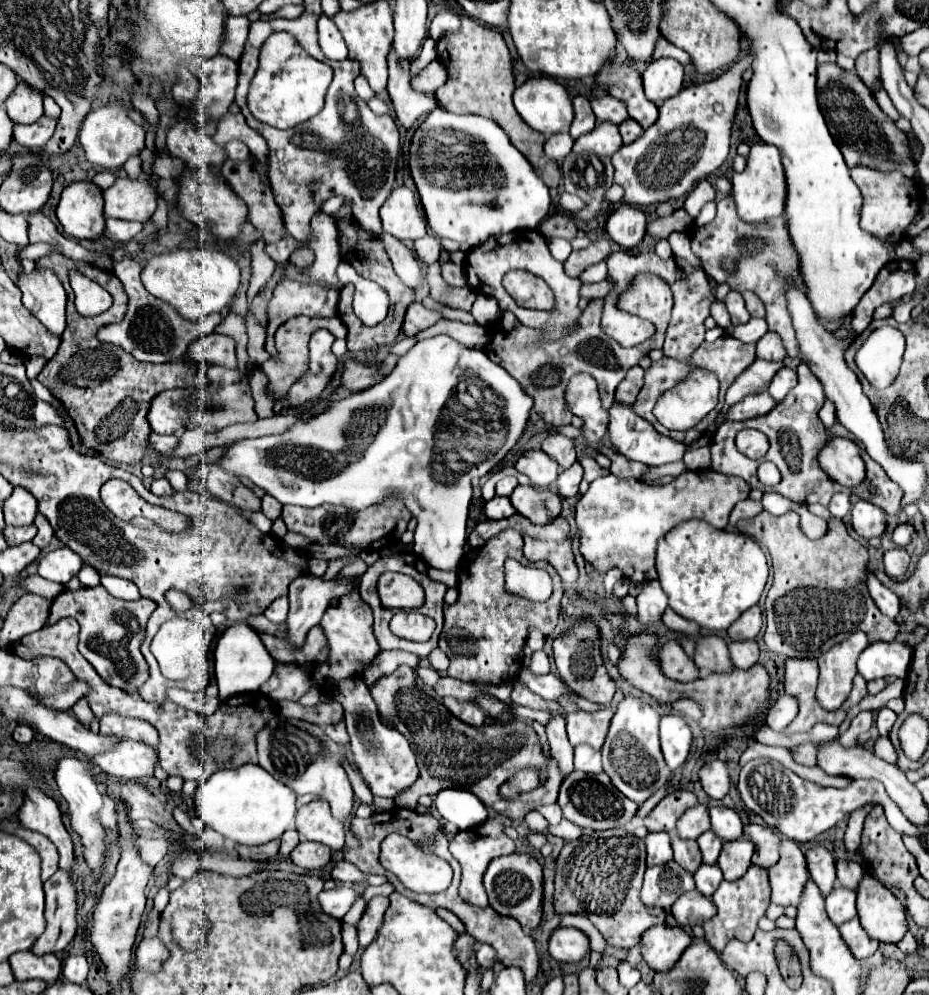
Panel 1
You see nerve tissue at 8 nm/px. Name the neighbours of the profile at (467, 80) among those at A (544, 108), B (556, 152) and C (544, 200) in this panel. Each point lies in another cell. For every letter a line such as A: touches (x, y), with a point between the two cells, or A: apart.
A: touches (522, 118)
B: touches (547, 154)
C: touches (506, 134)

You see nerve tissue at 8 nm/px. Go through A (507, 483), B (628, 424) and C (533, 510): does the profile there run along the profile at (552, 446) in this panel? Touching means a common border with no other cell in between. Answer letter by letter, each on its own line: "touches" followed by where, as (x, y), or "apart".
A: apart
B: apart
C: apart

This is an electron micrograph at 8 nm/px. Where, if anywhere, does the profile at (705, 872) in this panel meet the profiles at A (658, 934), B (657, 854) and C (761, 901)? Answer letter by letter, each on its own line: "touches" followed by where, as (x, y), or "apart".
A: apart
B: apart
C: touches (717, 888)

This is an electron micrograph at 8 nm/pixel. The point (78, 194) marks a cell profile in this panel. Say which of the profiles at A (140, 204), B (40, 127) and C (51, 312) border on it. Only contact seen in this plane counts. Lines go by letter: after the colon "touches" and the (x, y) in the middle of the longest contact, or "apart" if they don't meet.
A: touches (103, 204)
B: apart
C: apart

